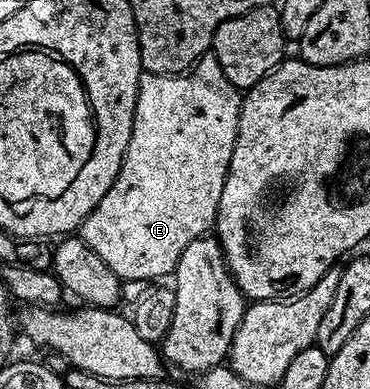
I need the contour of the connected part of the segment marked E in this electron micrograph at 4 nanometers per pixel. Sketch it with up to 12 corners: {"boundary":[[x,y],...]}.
{"boundary":[[213,55],[144,72],[81,226],[123,281],[214,226],[242,110]]}

